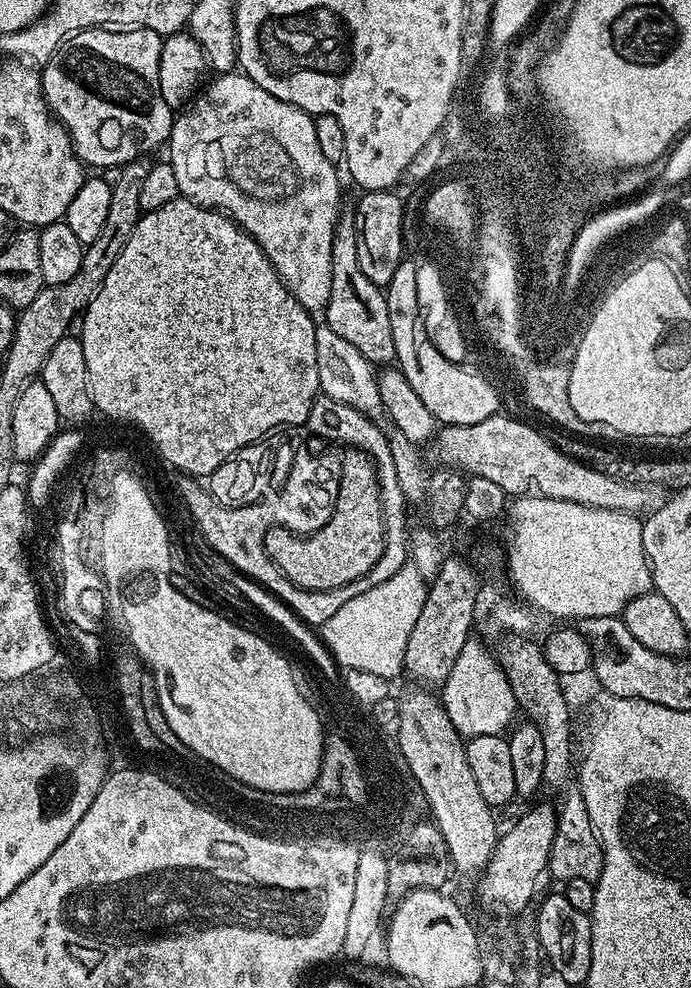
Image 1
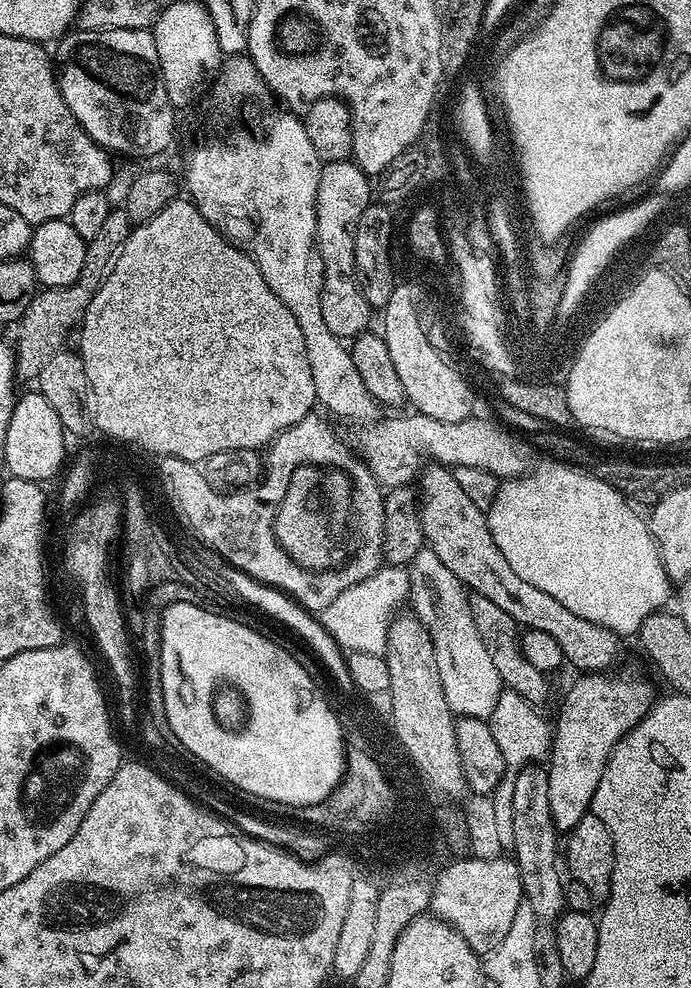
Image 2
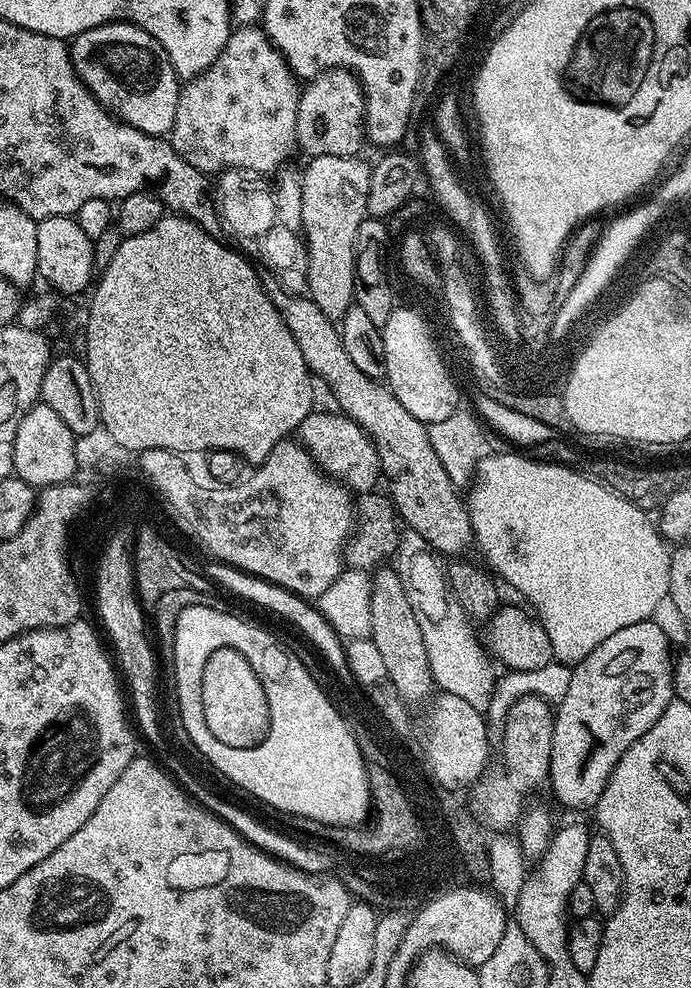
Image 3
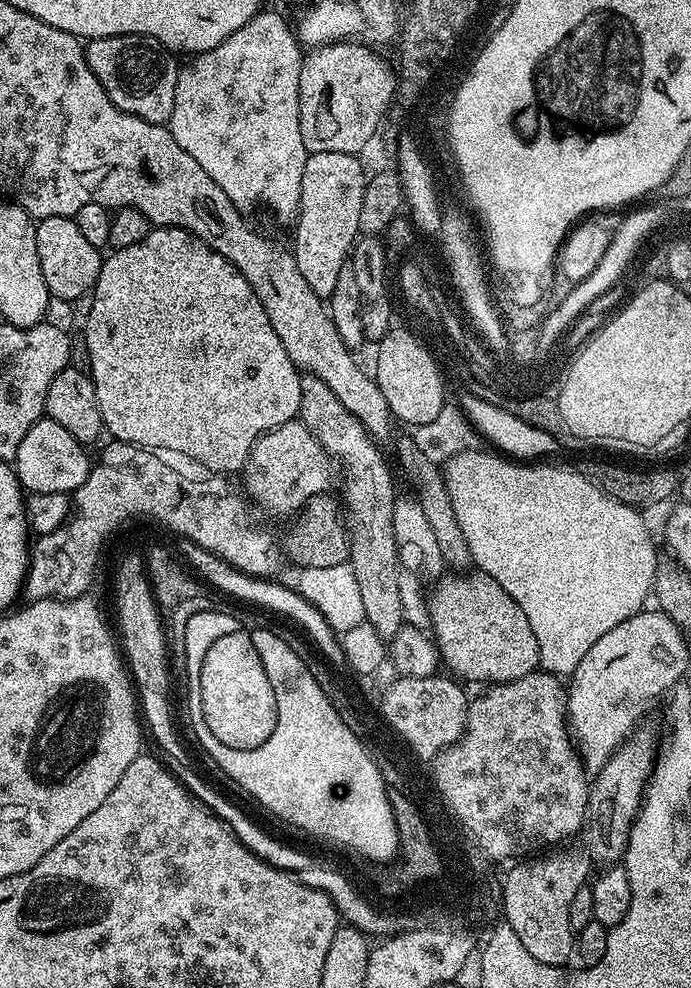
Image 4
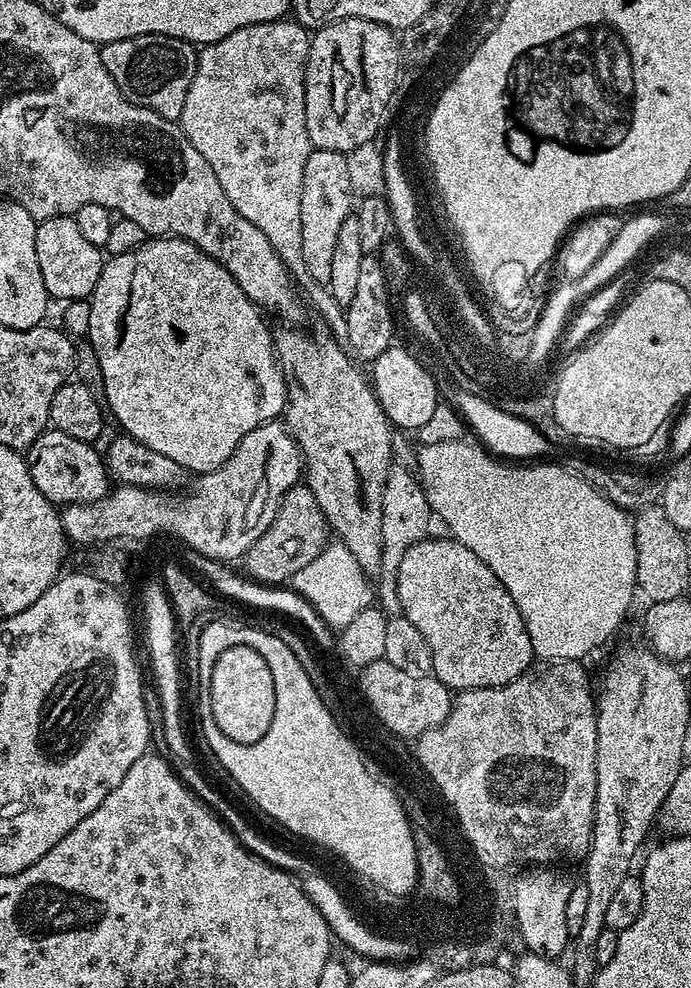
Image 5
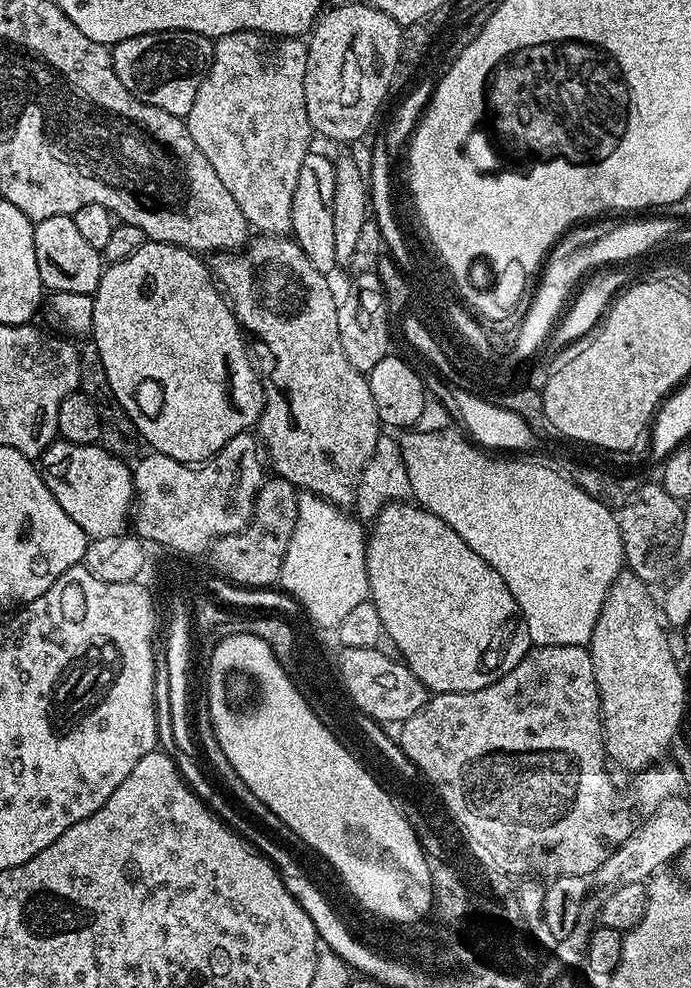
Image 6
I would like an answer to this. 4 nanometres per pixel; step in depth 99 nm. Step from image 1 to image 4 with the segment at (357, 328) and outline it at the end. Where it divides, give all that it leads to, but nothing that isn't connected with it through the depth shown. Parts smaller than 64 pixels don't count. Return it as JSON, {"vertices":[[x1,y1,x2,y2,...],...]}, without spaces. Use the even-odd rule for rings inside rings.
{"vertices":[[313,152,306,158,306,167,302,169,300,210,294,217,296,245,291,245,290,251,298,262,302,278,306,278,310,290,321,298,334,294,338,274,342,274,349,263,352,246,361,235,358,217,365,179,359,157,351,152]]}

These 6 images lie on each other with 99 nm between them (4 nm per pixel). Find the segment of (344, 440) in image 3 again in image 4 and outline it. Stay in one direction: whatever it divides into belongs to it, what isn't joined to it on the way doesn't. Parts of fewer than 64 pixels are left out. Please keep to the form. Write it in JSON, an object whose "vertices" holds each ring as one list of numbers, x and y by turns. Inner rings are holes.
{"vertices":[[297,418,256,440,242,469,243,491,251,497,257,509,265,508,272,516,296,514,311,496,325,495,331,489,328,487,332,484,332,468,334,461,322,442,318,442,303,420]]}

